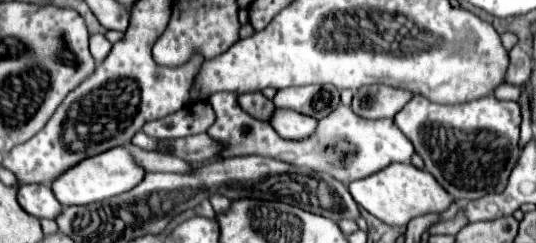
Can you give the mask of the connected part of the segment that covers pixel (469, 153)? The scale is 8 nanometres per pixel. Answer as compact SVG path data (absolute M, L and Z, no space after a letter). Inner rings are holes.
M414 96L396 116L398 128L412 142L416 154L422 156L426 170L442 184L442 188L454 196L454 200L476 200L494 190L500 182L506 182L520 156L520 106L518 102L502 102L494 96L486 96L464 104L436 104L424 96Z

